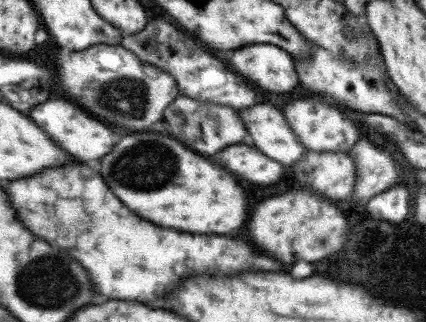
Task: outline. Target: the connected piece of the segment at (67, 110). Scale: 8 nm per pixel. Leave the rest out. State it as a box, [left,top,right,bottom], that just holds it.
[29,99,120,160]

